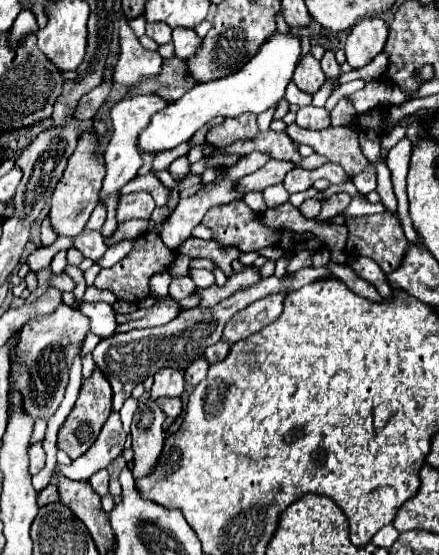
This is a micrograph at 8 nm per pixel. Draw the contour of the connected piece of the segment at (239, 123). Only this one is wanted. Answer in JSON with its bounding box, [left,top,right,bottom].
[206,114,260,148]

